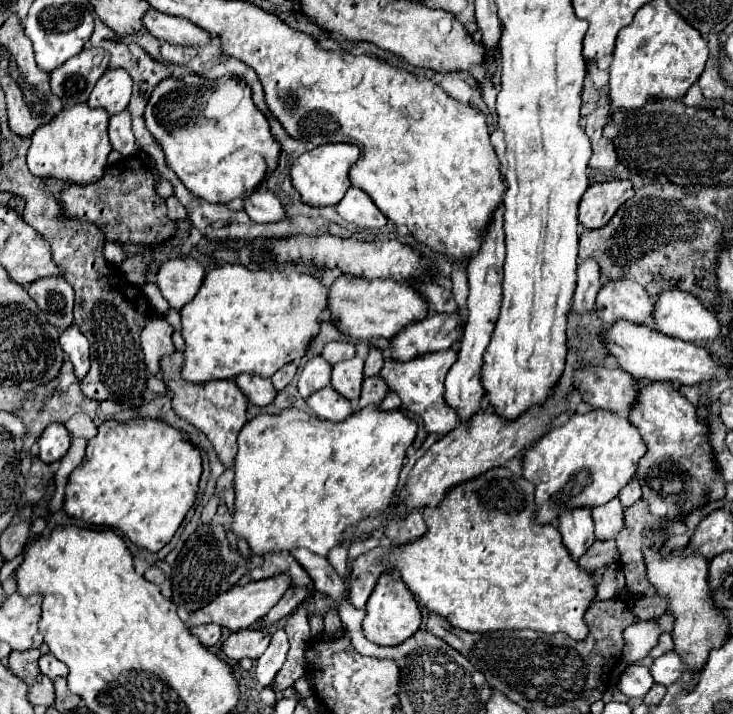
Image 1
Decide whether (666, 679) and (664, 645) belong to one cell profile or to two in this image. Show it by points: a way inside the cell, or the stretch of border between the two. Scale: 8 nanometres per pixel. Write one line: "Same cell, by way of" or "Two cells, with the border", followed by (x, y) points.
Two cells, with the border (650, 661), (653, 661), (654, 659), (657, 659), (658, 657), (661, 657), (662, 655), (665, 655), (666, 653), (669, 653), (673, 650)

